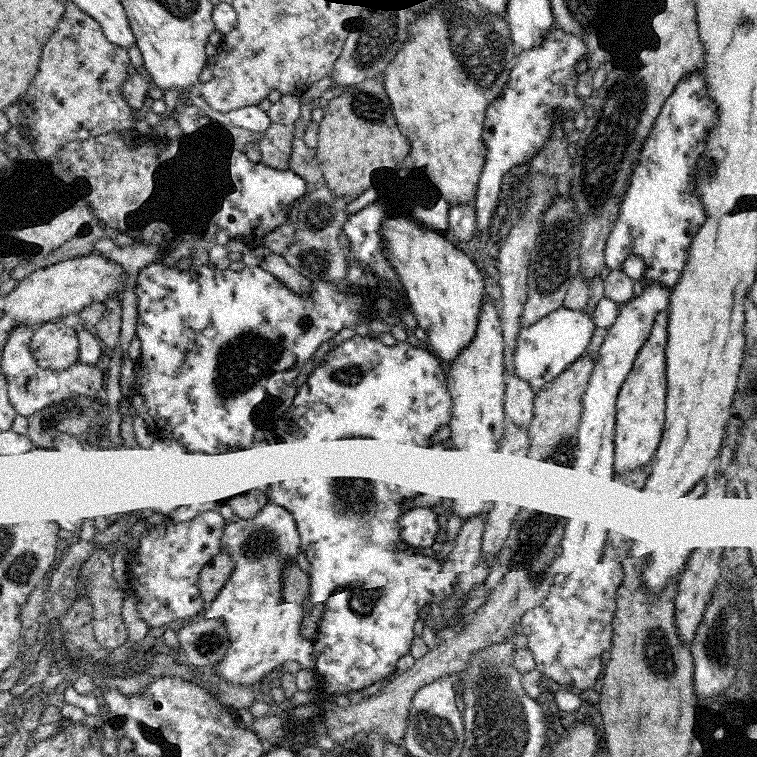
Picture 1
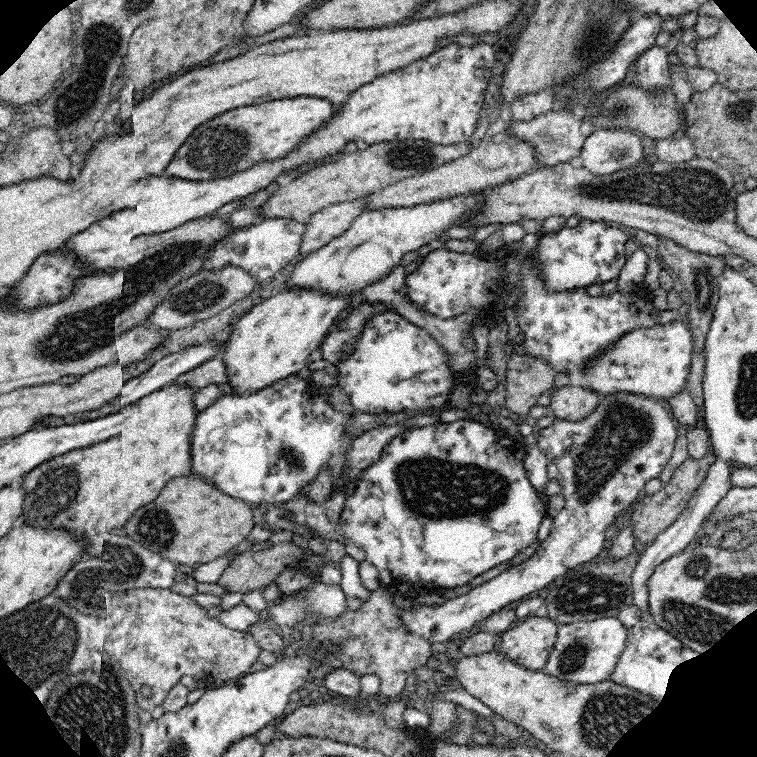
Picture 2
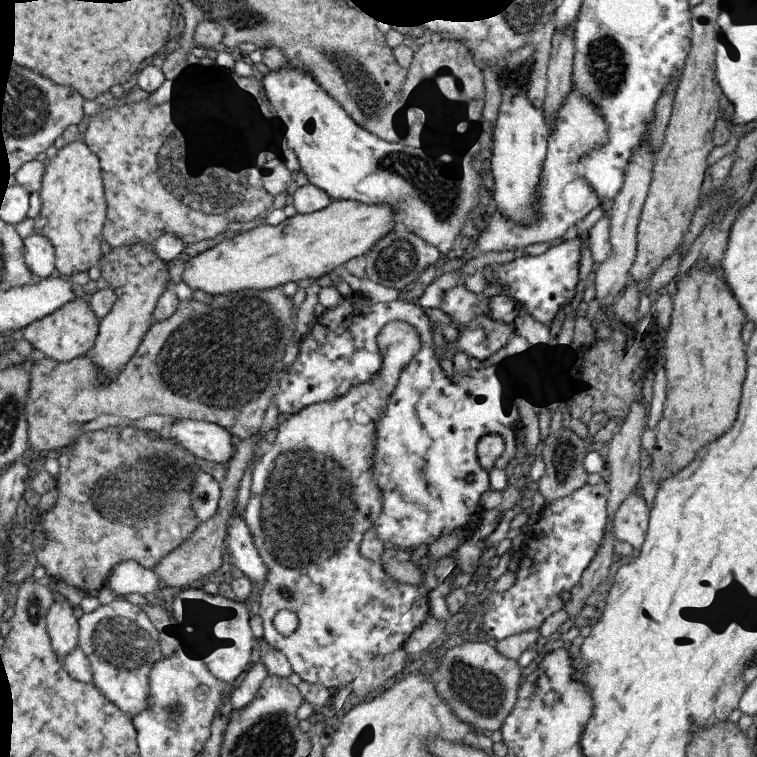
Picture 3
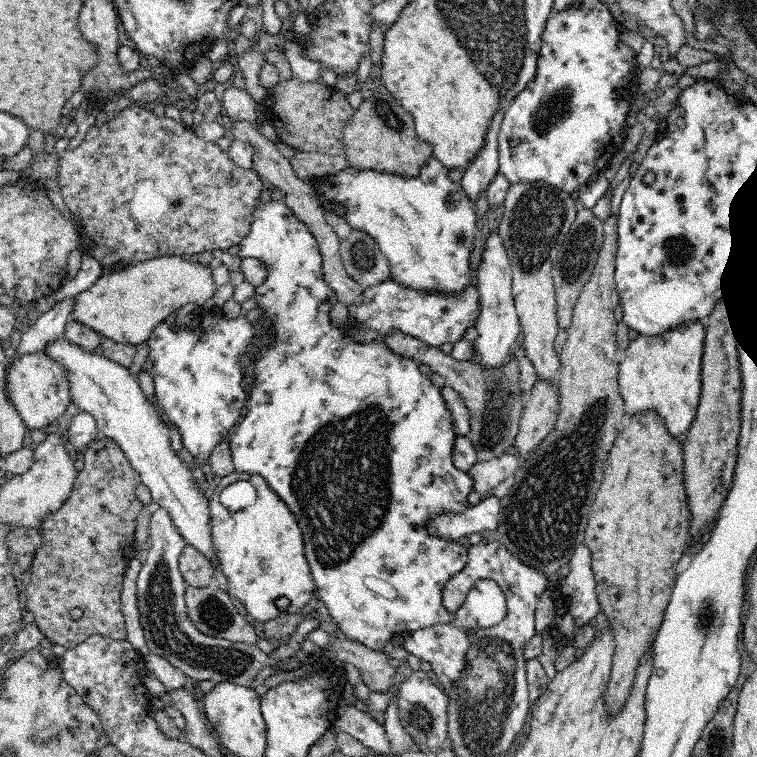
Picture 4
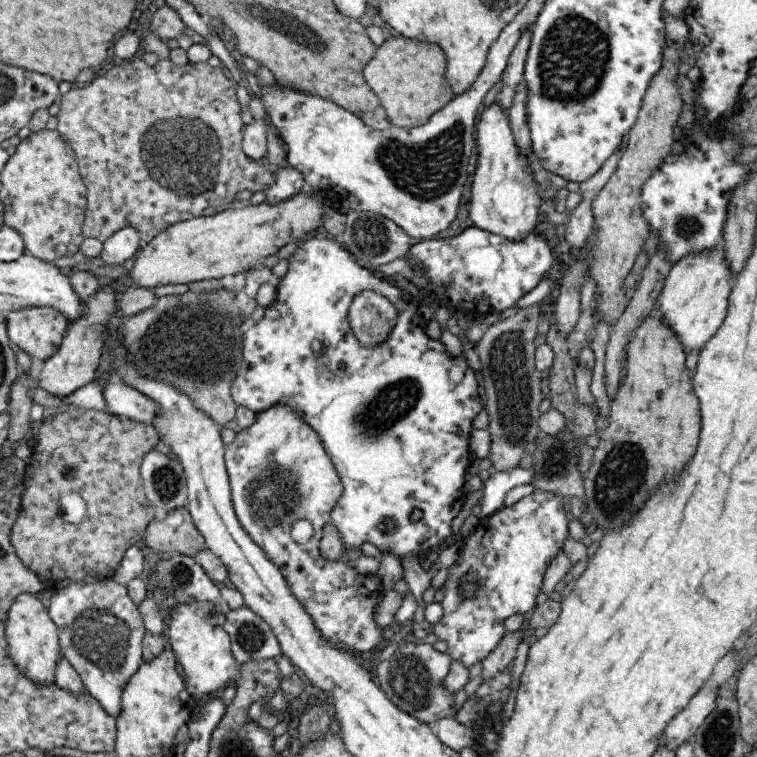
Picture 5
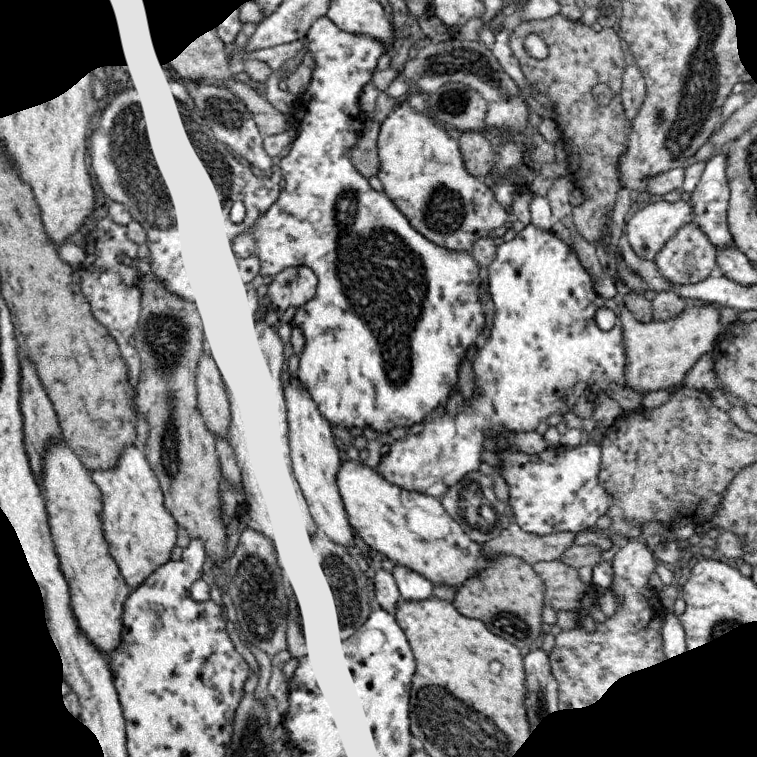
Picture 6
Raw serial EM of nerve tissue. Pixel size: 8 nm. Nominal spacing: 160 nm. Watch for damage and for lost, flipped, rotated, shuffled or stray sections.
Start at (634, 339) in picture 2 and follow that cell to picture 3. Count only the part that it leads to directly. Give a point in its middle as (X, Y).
(312, 496)

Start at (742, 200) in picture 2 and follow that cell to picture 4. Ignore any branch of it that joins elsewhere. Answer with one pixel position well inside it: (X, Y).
(233, 709)

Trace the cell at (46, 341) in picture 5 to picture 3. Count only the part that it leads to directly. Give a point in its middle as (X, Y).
(69, 332)

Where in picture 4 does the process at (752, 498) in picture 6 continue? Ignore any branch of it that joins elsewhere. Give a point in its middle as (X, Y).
(99, 21)

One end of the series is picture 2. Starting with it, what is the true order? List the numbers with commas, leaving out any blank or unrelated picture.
2, 1, 6, 4, 5, 3

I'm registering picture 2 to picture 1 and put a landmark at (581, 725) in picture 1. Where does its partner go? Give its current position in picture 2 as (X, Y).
(506, 35)

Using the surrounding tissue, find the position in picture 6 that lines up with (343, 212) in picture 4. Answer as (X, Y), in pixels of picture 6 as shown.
(502, 540)

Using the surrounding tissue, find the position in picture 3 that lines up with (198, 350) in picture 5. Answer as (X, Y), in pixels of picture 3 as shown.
(224, 370)

